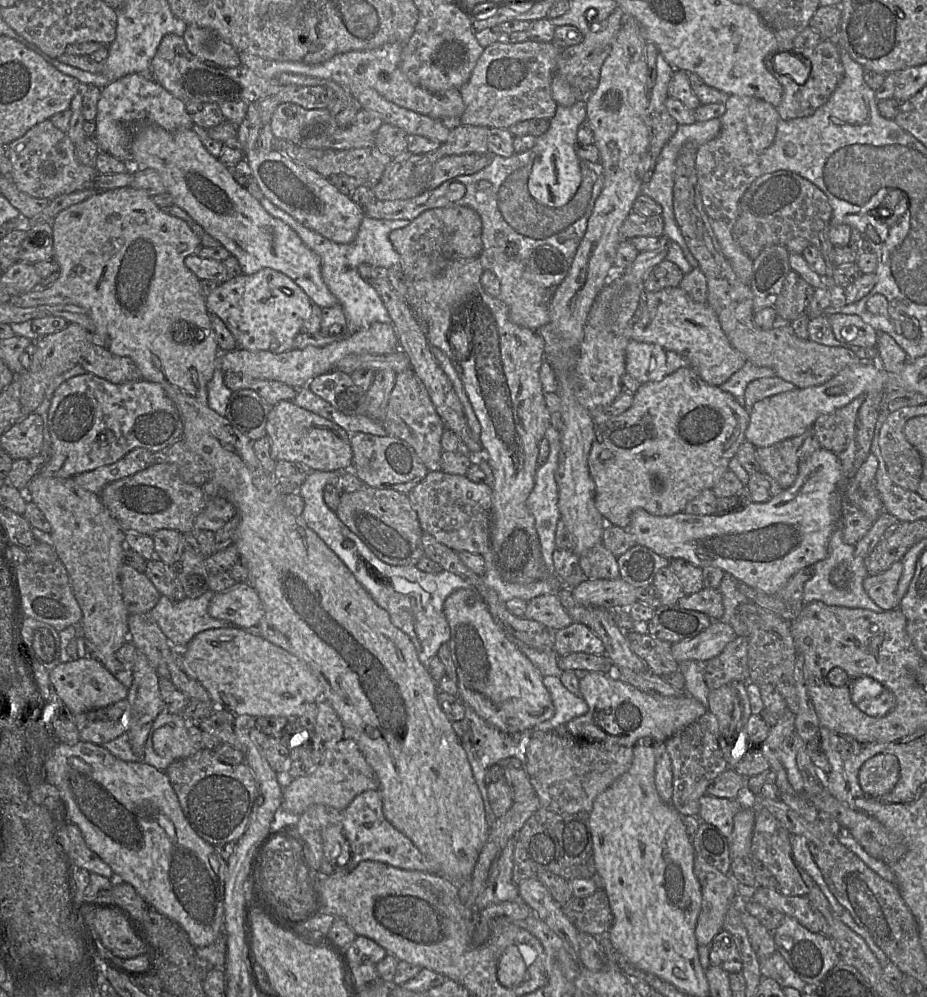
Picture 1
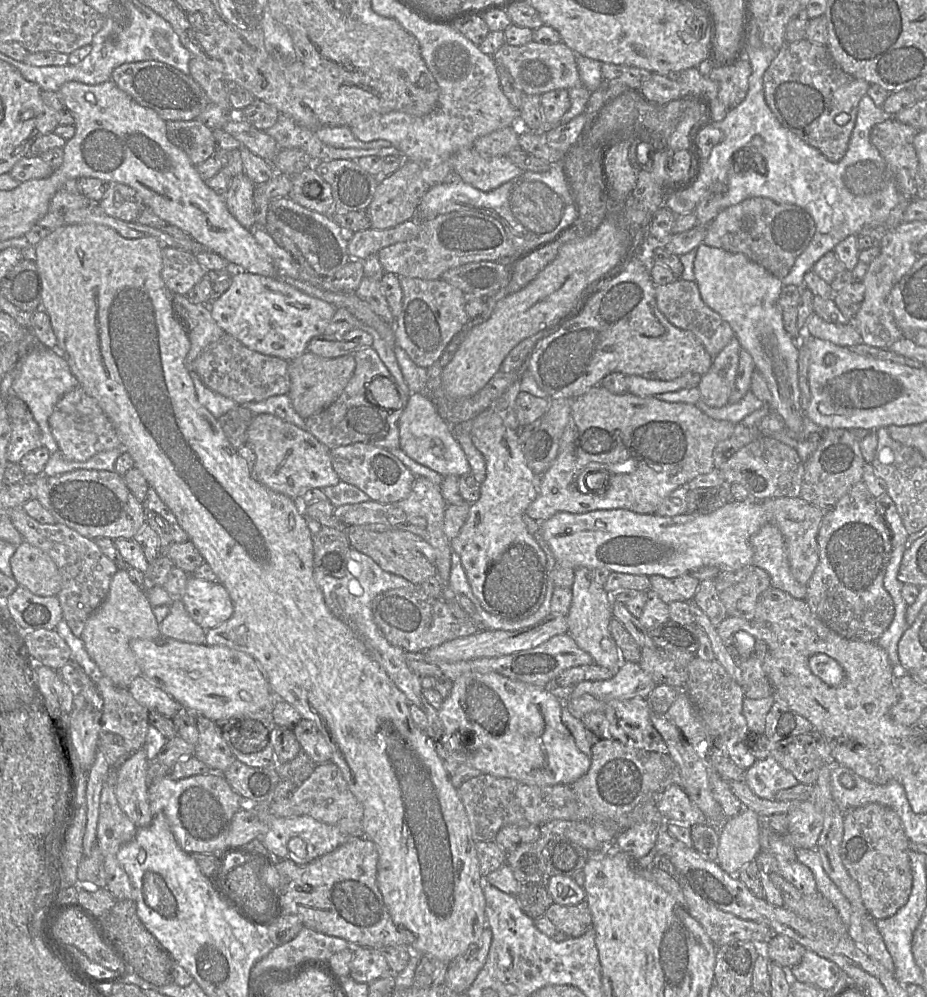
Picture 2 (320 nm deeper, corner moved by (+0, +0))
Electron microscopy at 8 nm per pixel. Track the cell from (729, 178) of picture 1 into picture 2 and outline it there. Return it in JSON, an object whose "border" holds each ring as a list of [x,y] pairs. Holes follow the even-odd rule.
{"border":[[[736,336],[713,359],[713,363],[698,385],[701,400],[710,407],[728,404],[739,366],[741,345]]]}

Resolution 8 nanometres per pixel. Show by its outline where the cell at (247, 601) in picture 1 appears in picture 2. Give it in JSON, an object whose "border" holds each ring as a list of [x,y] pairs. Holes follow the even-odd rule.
{"border":[[[189,575],[180,598],[192,620],[205,631],[226,622],[233,614],[232,600],[220,583],[210,583]]]}

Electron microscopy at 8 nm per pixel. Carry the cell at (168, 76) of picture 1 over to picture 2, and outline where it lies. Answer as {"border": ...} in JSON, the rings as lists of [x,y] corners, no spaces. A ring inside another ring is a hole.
{"border":[[[156,60],[124,63],[113,70],[111,80],[134,101],[153,109],[165,121],[196,119],[211,103],[189,74]]]}

